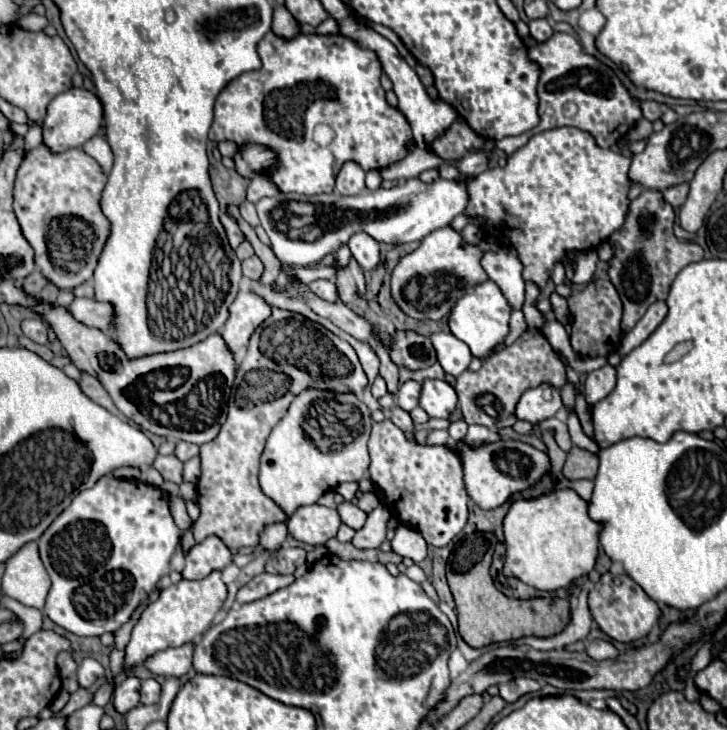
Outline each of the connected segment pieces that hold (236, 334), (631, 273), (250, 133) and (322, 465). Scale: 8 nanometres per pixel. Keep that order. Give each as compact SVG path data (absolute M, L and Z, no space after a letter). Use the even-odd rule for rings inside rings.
M238 292L236 300L228 308L228 312L230 312L230 316L228 316L220 336L224 338L228 350L234 354L234 358L240 360L246 352L248 338L268 318L270 306L252 292Z
M644 190L636 200L630 202L628 216L620 230L612 232L608 238L608 244L614 250L614 256L608 262L608 276L616 290L620 290L620 298L624 304L624 318L622 318L622 330L628 332L634 328L634 324L644 316L650 304L658 300L666 300L672 280L676 274L692 264L704 258L704 252L694 242L680 242L674 232L674 210L664 202L662 194L652 194L652 190Z
M268 32L258 44L258 52L262 58L262 68L240 74L218 94L214 104L214 122L210 126L210 140L232 140L238 146L246 142L272 146L278 152L280 168L270 172L270 180L282 192L330 194L334 190L336 174L346 160L358 162L364 170L380 170L404 158L412 150L408 148L408 142L412 138L410 124L400 110L386 104L384 90L380 86L382 68L372 50L360 48L354 40L342 34L298 34L292 40L282 40L276 34ZM316 124L328 124L336 132L336 138L330 146L320 148L312 140L312 130Z
M304 390L300 392L288 408L288 414L276 424L266 440L266 448L262 452L260 462L260 486L266 496L270 496L288 516L304 504L314 504L318 498L334 490L340 482L358 482L366 476L370 466L370 456L366 450L368 436L372 428L370 410L364 402L360 402L354 394L336 394L336 392L322 392L322 390ZM314 440L324 440L324 452L318 450Z

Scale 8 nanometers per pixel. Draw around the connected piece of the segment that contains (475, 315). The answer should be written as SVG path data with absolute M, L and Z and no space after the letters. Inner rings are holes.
M488 280L480 286L476 286L476 290L470 290L468 294L464 294L464 298L460 298L460 302L456 302L456 306L450 312L450 330L456 338L460 338L462 342L466 342L472 350L474 356L482 358L488 356L488 352L504 342L506 334L508 334L508 320L510 320L510 306L506 302L506 298L502 296L500 288Z

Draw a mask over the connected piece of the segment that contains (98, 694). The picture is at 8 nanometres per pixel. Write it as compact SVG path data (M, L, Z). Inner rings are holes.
M102 684L96 692L94 692L94 698L92 698L92 704L96 706L106 706L108 700L112 696L112 684Z

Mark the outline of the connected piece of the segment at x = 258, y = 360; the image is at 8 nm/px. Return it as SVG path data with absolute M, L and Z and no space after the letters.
M254 332L252 340L250 340L250 346L248 346L248 352L246 352L244 360L240 362L238 370L248 372L248 370L254 370L254 368L268 368L268 370L276 370L276 368L280 368L278 364L274 364L272 360L268 360L266 356L260 354L260 350L258 350L258 332Z

